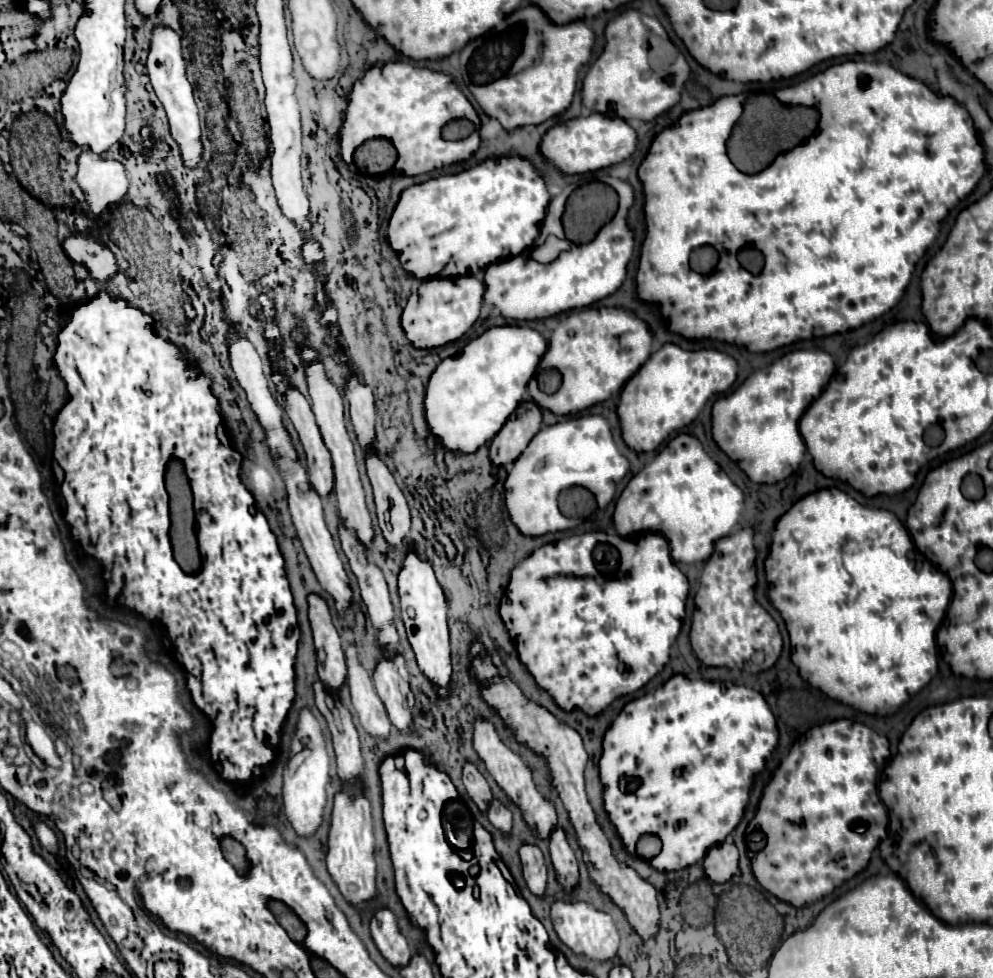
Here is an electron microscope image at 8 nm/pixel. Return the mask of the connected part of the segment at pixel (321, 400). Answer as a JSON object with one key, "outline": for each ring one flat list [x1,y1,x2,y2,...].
{"outline":[[302,349,302,359,306,363,310,363,306,367,306,377,308,377,308,389,310,389,310,397,312,397,312,411,316,415,316,423,320,427,322,439,328,447,328,451,332,453,332,463,334,463,334,491,338,497,338,509,340,509,340,517,344,521,344,527,352,529,358,537,358,541,362,545,370,545,374,539,374,529,372,529,372,521,370,521,370,513,366,509,364,503,364,489,358,477,358,469,356,469,356,459,354,459,354,447,352,441,346,433,344,427,344,411,342,411,342,395,332,387,332,383,328,381,322,363,318,361,318,355,312,349]]}

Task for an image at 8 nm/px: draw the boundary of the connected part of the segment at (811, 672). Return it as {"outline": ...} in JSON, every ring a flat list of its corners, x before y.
{"outline":[[820,489,814,491,800,501,796,501,778,521,772,531,772,543,770,553,764,563,766,579,770,583,768,597,774,605,774,609,782,615,786,629,790,633,792,643,792,663,798,667,802,679,806,679,810,685,818,687,822,693,826,693,830,699,840,701,850,699,850,703,858,703,858,711,870,713,870,715,892,715,908,697,918,693,924,685,930,683,932,675,938,671,939,649,936,643,938,625,944,619,944,613,948,609,950,597,952,597,952,583,950,579,936,569,912,543,908,531,902,527,902,523,896,519,894,513,884,509,868,509,854,501,850,495,846,495,840,489]]}

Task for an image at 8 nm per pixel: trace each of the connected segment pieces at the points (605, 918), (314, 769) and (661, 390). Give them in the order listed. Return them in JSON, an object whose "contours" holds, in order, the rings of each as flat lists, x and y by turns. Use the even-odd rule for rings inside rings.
{"contours":[[[554,901,552,903,552,923,554,923,554,931,560,937,560,941,576,955,584,955,592,961,610,961,616,957,618,931,614,927,610,915,596,911,586,903]],[[308,709,300,713,298,729,292,739,292,755,300,753,302,749,310,749,310,755,296,767,296,771,284,773,284,809,286,809,286,817,292,823,292,829,296,831,296,835,312,837,322,825,322,817,324,817,330,763,328,763,328,753,324,749,324,735,322,735,320,723],[302,739,308,739,308,743,302,743]],[[664,345,658,349,626,383,620,393,618,403,618,419,622,429,624,443,638,453,656,449,662,441,666,441,674,431,690,425,710,395,724,393,732,387,738,375,736,361,720,353,716,349,702,349,702,351,684,351,678,345]]]}

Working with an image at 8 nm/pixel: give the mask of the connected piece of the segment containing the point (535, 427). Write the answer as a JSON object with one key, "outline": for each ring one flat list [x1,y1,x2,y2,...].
{"outline":[[522,401,508,417,500,433,490,441,490,461,496,467,504,467,518,459,530,439,542,427,542,411,534,401]]}

